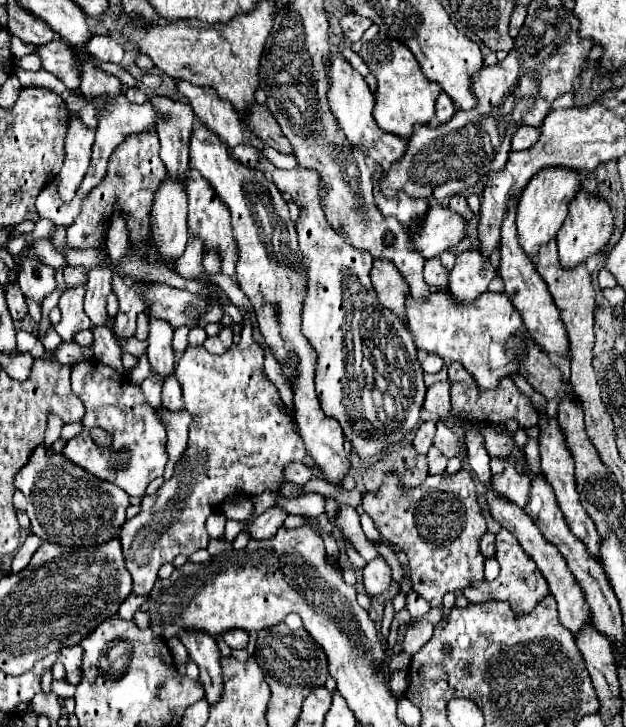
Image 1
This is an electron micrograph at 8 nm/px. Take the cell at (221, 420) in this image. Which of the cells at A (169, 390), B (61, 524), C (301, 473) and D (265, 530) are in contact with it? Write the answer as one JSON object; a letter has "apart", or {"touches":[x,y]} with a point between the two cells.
{"A":{"touches":[180,390]},"B":{"touches":[121,527]},"C":{"touches":[287,465]},"D":{"touches":[282,508]}}

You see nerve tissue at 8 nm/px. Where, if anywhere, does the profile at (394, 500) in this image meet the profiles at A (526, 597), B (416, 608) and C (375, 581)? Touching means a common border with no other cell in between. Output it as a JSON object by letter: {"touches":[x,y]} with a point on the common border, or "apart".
{"A":{"touches":[471,584]},"B":{"touches":[422,597]},"C":"apart"}

